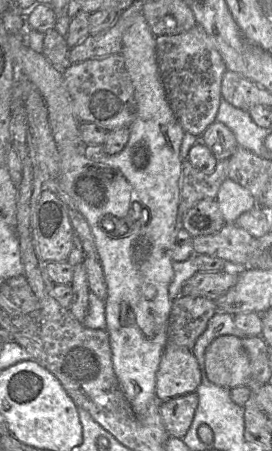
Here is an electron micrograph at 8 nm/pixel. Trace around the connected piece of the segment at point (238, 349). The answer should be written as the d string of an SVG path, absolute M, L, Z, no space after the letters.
M223 335L214 339L205 351L205 373L210 382L232 389L251 382L249 356L240 338Z

